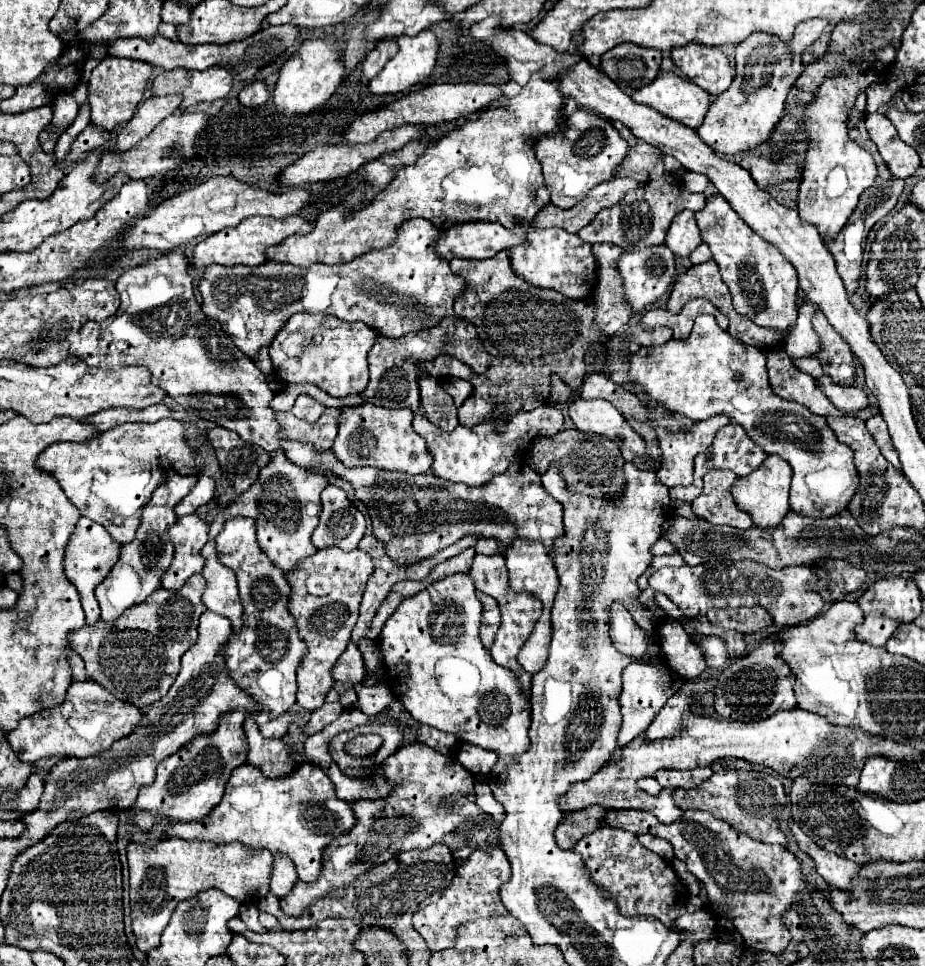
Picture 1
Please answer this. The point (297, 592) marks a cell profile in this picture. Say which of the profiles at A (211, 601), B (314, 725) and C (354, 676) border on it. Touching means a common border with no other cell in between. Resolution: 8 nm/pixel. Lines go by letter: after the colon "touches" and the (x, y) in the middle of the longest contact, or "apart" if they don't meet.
A: apart
B: touches (317, 707)
C: touches (336, 661)

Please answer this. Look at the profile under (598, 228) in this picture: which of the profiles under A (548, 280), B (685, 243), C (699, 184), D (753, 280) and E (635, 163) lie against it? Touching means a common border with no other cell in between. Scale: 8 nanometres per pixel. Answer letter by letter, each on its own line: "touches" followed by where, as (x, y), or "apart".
A: touches (583, 240)
B: touches (673, 218)
C: touches (688, 189)
D: touches (703, 206)
E: touches (654, 178)

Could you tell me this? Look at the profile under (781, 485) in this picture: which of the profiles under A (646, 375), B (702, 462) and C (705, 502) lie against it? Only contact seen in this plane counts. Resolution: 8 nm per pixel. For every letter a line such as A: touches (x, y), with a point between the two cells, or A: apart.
A: touches (791, 476)
B: touches (754, 469)
C: touches (738, 505)

